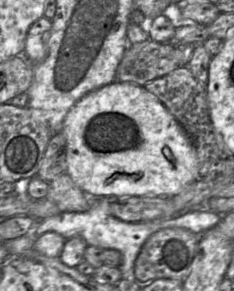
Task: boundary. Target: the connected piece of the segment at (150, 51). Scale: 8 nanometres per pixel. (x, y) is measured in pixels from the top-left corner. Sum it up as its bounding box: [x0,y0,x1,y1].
[116,39,180,86]

